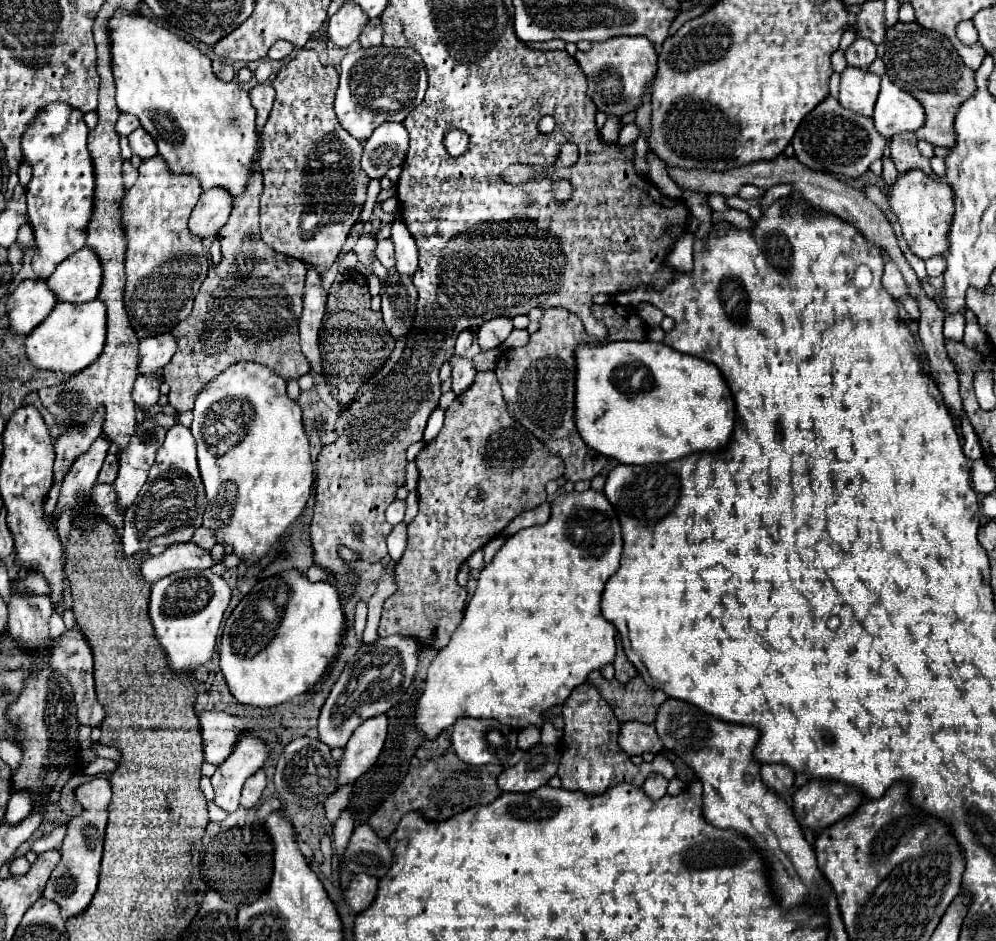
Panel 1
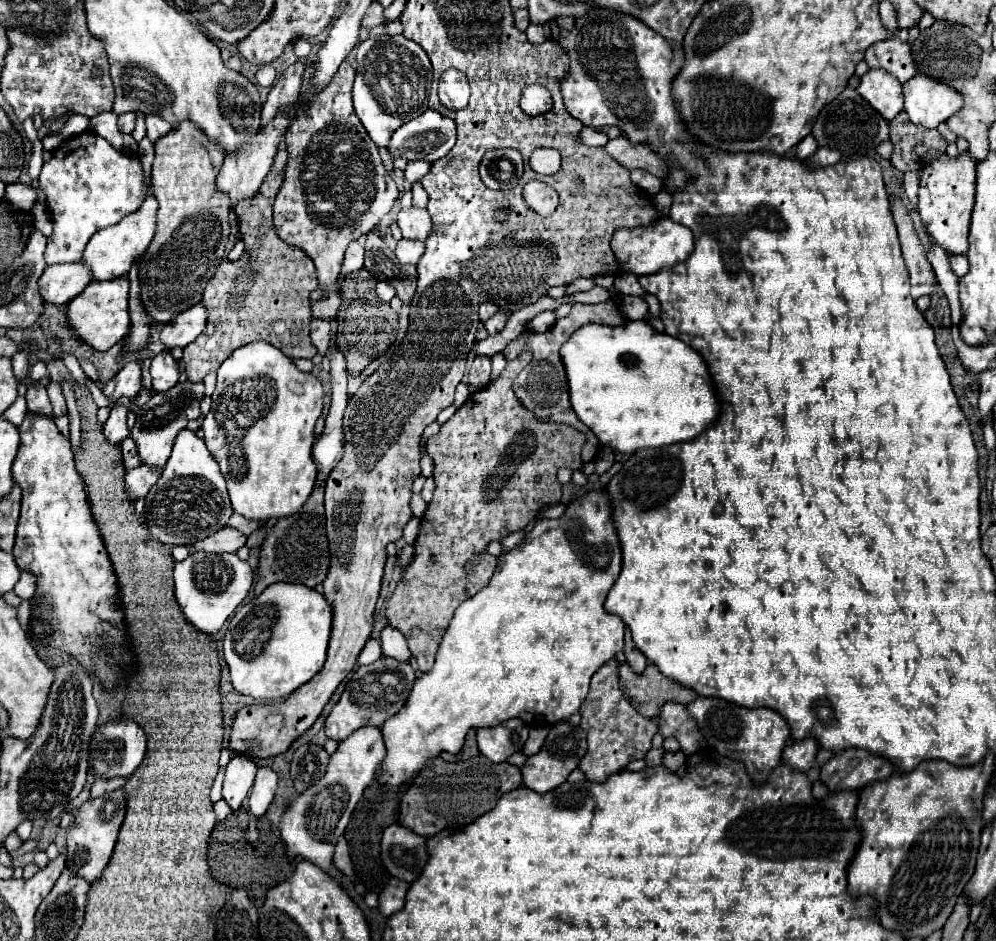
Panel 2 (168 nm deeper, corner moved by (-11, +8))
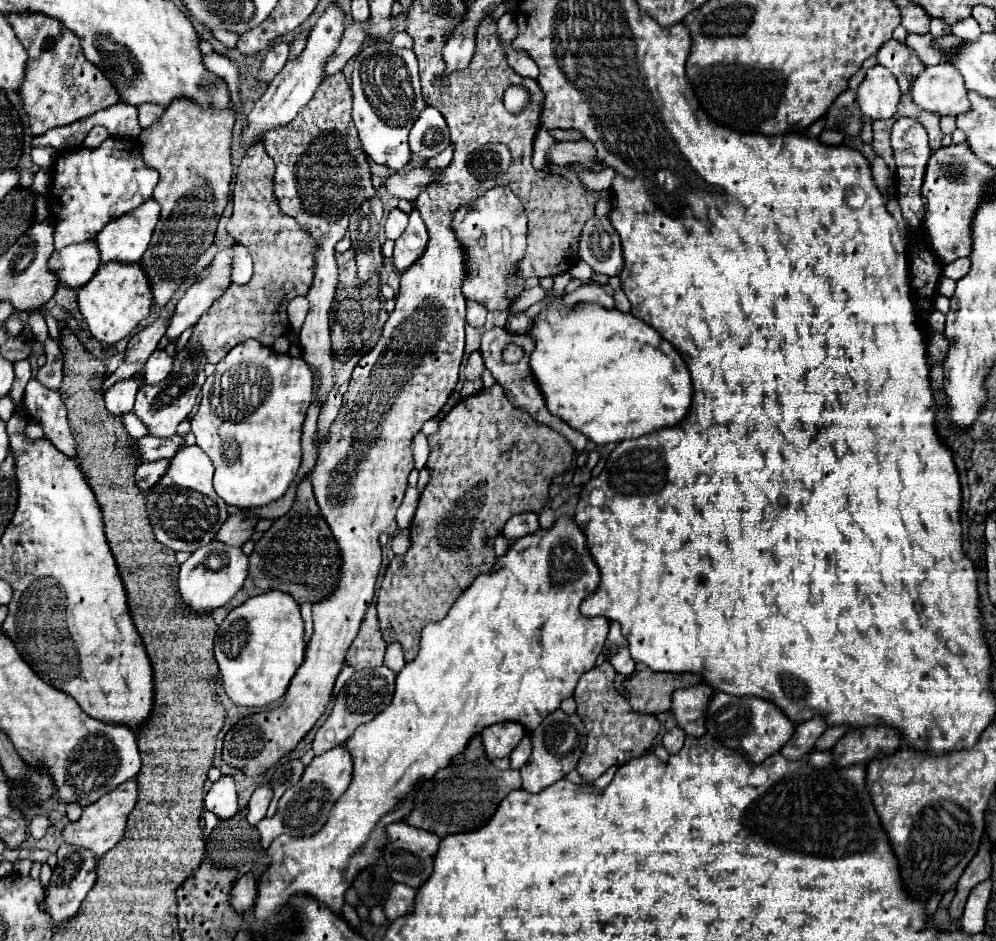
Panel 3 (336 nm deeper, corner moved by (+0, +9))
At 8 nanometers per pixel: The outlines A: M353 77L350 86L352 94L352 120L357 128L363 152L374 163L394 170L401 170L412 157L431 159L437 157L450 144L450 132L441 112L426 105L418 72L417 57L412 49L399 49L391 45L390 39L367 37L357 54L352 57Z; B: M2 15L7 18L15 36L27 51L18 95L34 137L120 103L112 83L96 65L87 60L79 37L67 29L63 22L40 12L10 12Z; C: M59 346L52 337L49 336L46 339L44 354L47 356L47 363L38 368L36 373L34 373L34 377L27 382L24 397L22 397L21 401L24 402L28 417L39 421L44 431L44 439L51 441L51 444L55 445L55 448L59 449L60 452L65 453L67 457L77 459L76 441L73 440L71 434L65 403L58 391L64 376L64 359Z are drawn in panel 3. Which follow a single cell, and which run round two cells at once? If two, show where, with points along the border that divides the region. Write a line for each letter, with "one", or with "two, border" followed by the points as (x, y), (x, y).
A: two, border (426, 105), (418, 113), (407, 133), (407, 144), (412, 156)
B: one
C: two, border (34, 377), (46, 386), (57, 390)

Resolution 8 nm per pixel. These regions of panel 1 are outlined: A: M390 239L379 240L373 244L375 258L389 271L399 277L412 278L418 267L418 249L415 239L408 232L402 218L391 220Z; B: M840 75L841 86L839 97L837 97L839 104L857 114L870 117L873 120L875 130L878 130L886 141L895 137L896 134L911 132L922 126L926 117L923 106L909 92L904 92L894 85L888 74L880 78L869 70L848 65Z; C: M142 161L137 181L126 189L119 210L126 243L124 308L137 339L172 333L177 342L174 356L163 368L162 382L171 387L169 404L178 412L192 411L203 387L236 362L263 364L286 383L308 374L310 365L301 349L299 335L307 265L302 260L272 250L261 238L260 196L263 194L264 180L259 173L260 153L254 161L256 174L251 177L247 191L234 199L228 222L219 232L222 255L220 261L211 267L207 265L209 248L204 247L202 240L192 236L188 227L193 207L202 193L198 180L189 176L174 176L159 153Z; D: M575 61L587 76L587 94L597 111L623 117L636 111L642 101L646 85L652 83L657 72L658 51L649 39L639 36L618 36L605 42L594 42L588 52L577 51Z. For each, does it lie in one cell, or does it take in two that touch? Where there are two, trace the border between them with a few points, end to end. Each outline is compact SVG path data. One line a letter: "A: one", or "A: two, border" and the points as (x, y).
A: two, border (390, 239), (393, 244), (395, 260), (393, 269)
B: two, border (881, 78), (876, 98), (871, 118)
C: two, border (209, 267), (195, 294), (190, 312), (172, 332)
D: one

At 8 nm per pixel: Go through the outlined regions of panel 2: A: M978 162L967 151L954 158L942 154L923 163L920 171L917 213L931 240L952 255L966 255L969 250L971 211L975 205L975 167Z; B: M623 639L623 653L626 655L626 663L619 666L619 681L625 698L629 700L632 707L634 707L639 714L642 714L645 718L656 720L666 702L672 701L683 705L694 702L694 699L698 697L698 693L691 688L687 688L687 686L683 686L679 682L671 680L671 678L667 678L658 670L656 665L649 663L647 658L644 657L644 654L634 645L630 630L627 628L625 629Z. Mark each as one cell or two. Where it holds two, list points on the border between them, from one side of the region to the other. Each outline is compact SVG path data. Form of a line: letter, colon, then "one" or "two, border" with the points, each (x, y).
A: one
B: two, border (648, 662), (639, 674), (634, 672), (626, 663)

